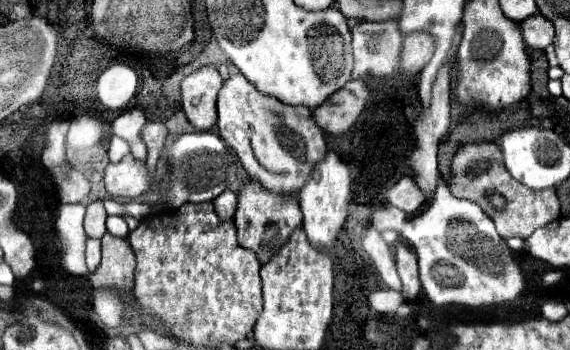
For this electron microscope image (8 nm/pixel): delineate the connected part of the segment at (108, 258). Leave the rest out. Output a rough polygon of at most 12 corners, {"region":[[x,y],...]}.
{"region":[[102,237],[94,287],[134,289],[134,251],[126,237]]}

